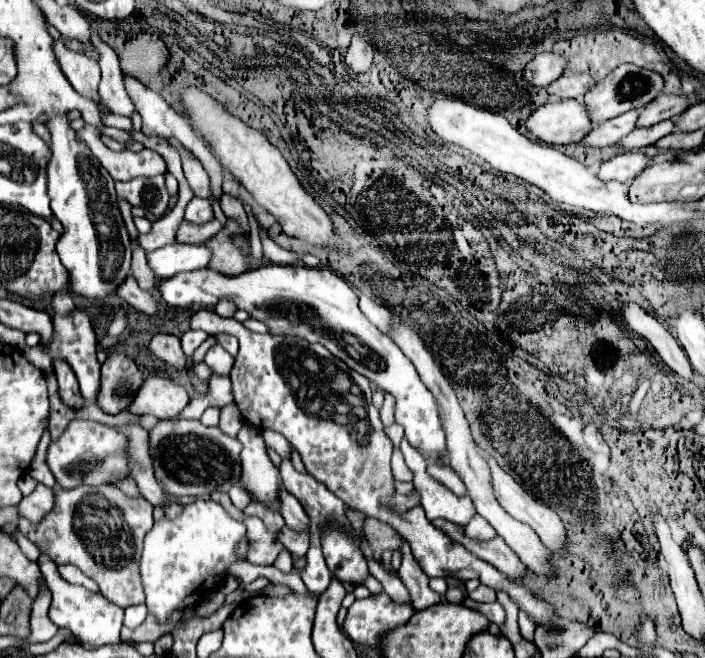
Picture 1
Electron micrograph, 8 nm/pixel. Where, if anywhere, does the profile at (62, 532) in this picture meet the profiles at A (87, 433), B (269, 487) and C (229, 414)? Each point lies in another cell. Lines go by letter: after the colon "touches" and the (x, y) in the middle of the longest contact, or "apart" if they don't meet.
A: touches (85, 484)
B: apart
C: apart

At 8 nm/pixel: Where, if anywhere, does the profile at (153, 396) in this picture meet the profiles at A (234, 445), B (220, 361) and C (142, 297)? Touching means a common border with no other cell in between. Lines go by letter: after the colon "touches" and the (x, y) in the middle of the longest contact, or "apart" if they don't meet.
A: touches (167, 419)
B: apart
C: apart

